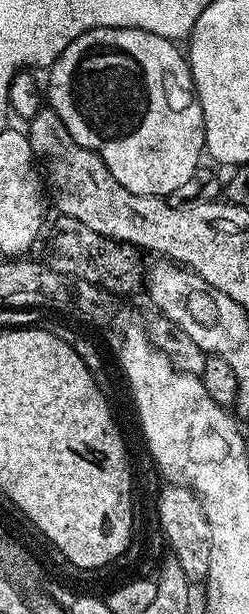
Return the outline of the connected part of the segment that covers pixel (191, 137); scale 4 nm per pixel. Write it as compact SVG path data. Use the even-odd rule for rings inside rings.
M97 27L76 37L76 41L72 41L72 45L68 45L68 49L64 49L64 53L60 53L57 61L48 68L50 84L44 87L44 95L47 100L50 98L49 110L54 111L56 117L60 117L60 121L64 121L64 129L68 129L68 133L77 143L84 145L84 149L96 153L100 157L100 161L104 161L104 165L108 165L108 173L112 173L112 177L116 177L116 181L120 181L120 185L124 185L124 189L137 195L169 197L176 189L180 189L180 185L184 185L184 181L188 181L188 177L192 177L192 173L196 173L196 169L204 159L206 146L204 113L200 109L198 94L194 92L194 82L190 76L187 56L183 52L181 55L177 46L179 47L179 44L175 40L165 39L156 33L148 33L144 29Z

